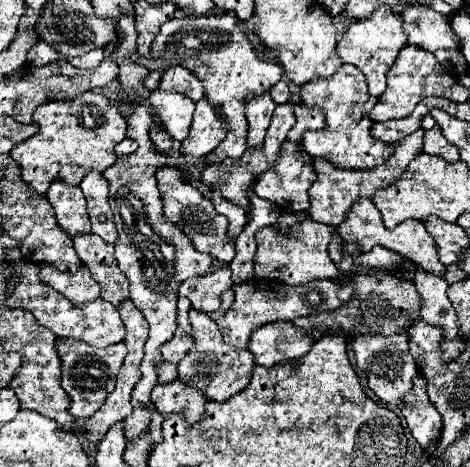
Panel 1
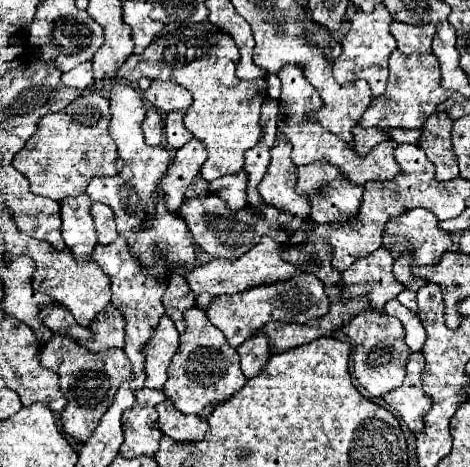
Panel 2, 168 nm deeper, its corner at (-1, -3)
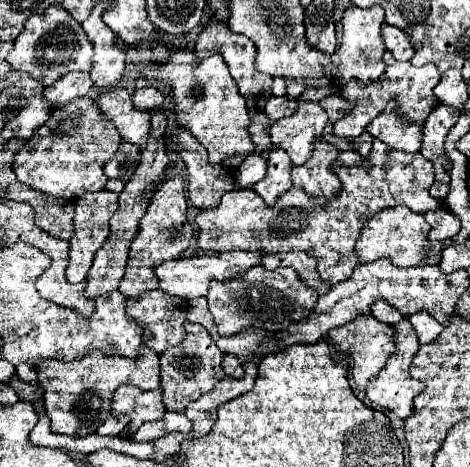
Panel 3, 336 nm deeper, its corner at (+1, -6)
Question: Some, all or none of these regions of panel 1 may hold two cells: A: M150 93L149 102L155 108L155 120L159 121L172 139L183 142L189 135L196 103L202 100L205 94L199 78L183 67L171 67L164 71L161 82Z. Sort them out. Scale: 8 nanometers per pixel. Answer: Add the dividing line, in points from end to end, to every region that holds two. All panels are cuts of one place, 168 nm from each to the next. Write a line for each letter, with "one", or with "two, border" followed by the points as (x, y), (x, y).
A: two, border (156, 90), (177, 91), (182, 95), (186, 95), (195, 103)

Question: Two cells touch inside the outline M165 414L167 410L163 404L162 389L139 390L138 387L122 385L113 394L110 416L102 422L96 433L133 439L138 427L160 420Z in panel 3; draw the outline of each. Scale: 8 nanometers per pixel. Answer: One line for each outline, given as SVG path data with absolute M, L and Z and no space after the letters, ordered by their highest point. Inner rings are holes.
M122 385L113 394L111 414L130 418L130 425L121 435L123 438L133 439L135 430L142 424L160 420L167 414L162 389L139 390L138 387Z
M110 414L102 425L98 427L96 433L101 436L118 436L121 435L127 426L130 425L130 418L126 416L113 416Z

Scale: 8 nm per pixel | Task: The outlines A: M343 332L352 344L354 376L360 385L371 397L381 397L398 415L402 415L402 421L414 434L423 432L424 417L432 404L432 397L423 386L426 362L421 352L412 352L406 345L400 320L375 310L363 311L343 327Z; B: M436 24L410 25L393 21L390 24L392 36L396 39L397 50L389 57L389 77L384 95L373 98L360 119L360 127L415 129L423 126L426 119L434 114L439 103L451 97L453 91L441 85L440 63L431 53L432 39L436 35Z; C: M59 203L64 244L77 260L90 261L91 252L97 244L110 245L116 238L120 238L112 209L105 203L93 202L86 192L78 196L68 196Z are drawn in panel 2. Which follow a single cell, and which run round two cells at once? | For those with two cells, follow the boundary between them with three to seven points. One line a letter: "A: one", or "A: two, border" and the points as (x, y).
A: two, border (413, 352), (405, 364), (403, 382), (381, 397)
B: two, border (397, 50), (401, 50), (406, 54), (430, 53)
C: two, border (92, 201), (89, 206), (89, 213), (92, 217), (98, 243)

